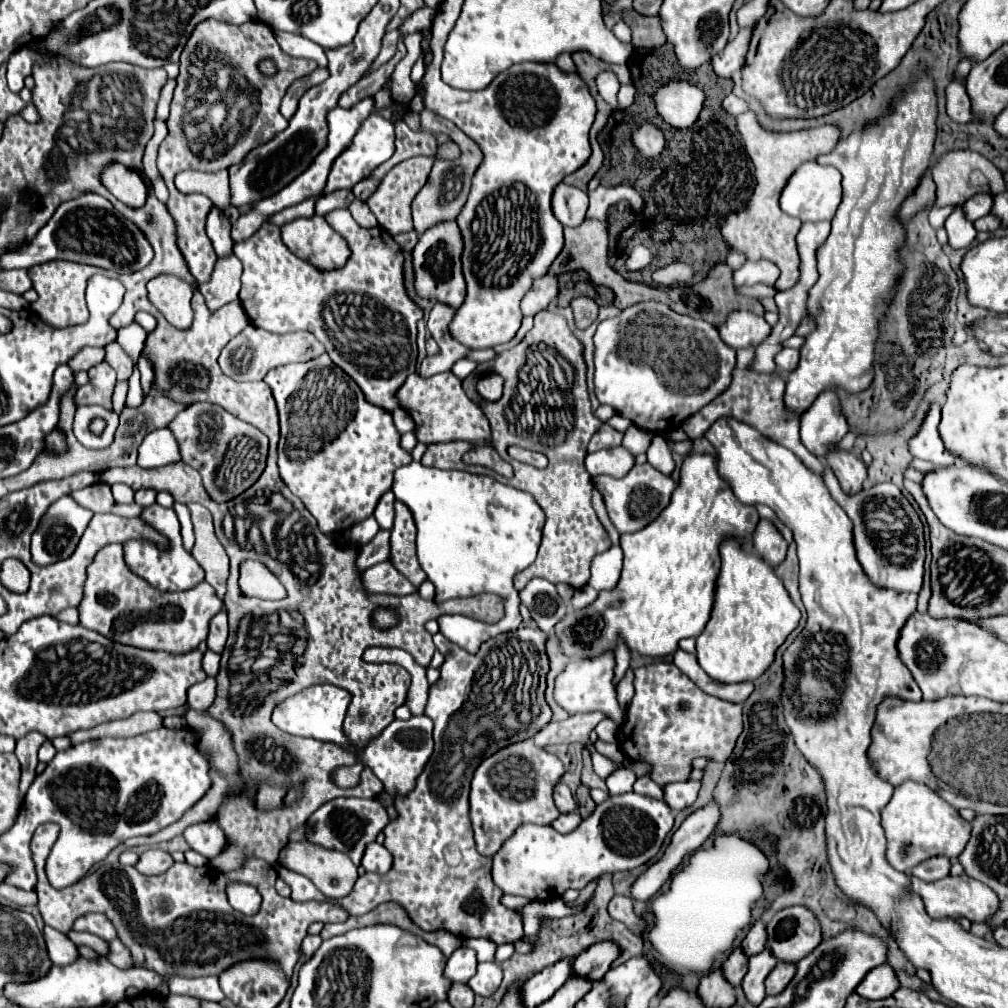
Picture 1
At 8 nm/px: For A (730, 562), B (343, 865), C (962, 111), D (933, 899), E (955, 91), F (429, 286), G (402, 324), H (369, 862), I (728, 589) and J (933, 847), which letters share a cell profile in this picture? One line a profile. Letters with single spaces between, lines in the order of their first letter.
A I
B
C E
D
F
G
H
J

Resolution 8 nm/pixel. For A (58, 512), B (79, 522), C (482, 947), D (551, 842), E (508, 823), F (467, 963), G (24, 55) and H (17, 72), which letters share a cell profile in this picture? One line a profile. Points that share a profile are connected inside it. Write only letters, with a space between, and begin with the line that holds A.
A B
C
D
E
F
G H

